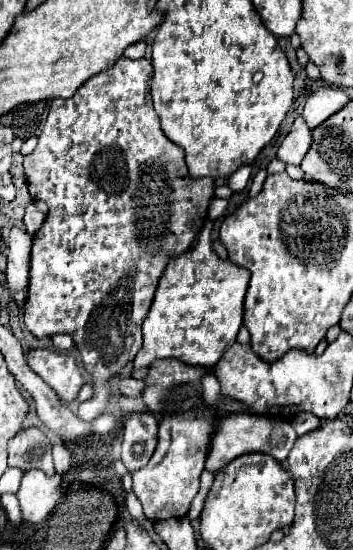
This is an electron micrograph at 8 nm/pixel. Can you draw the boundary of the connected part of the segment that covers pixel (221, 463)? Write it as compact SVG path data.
M233 415L233 417L223 417L221 425L217 429L217 433L213 435L213 443L207 455L207 471L217 473L219 469L223 469L227 463L231 463L233 459L245 455L245 453L267 453L271 457L275 457L277 461L287 459L293 443L297 439L297 433L293 429L293 425L289 421L277 419L277 417L255 417L255 415Z

